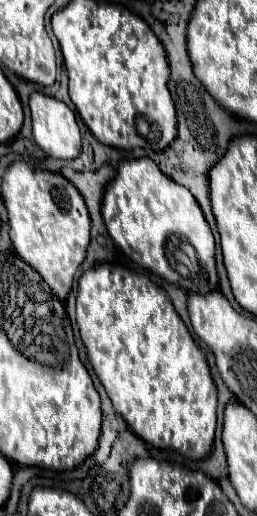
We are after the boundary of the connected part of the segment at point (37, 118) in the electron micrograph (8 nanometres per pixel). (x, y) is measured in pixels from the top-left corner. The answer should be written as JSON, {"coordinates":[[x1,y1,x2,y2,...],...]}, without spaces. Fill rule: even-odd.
{"coordinates":[[30,95,34,141,54,159,74,159,82,147,82,135,74,111,48,95]]}

